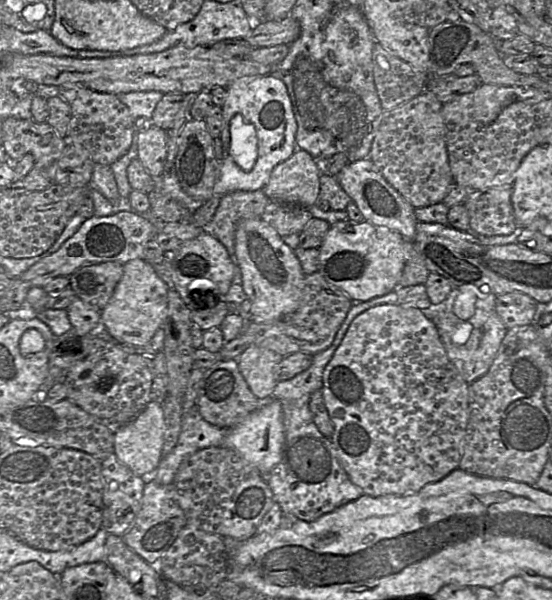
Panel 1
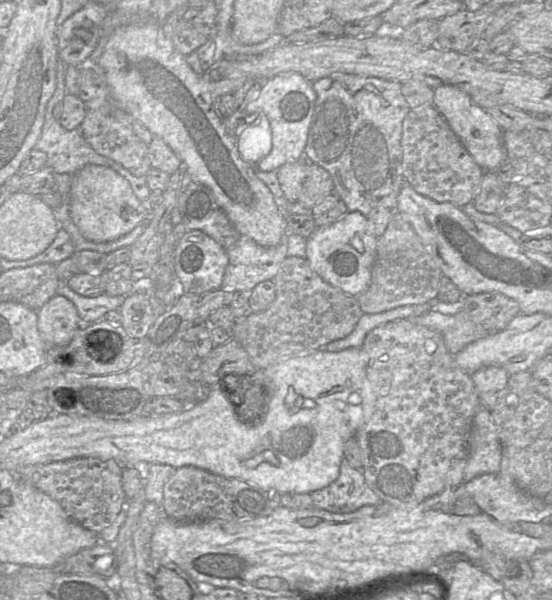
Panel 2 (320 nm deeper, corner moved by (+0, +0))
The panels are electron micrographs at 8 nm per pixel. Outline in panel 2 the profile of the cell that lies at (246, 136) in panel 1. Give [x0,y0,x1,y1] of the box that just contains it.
[237,115,271,165]

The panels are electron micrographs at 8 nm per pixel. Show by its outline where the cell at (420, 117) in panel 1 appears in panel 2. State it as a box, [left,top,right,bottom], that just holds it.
[401,104,485,208]

